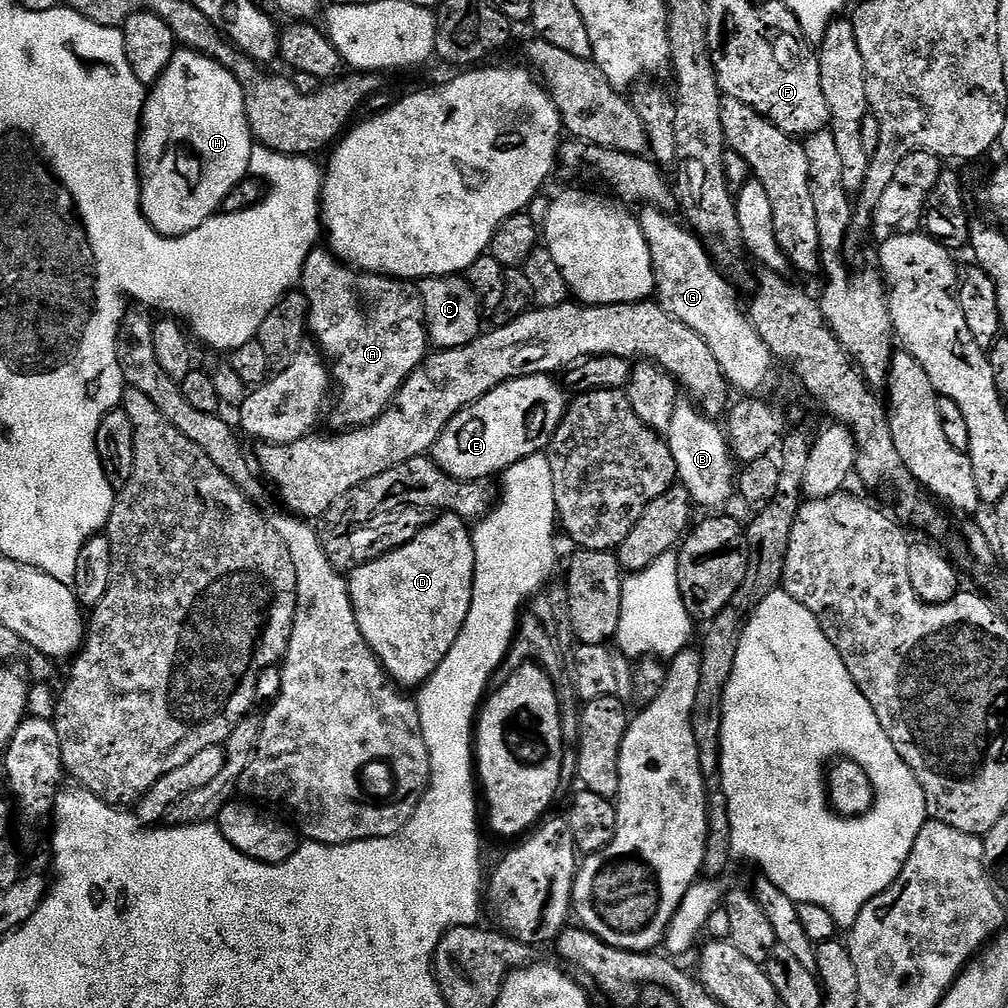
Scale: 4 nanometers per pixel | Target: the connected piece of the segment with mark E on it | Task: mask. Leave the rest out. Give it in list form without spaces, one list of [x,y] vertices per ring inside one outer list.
[[[551,375],[527,376],[499,384],[494,390],[490,390],[490,394],[486,394],[468,408],[463,408],[448,423],[446,430],[442,430],[438,442],[432,447],[432,459],[441,470],[454,478],[484,482],[489,479],[487,476],[499,477],[510,466],[514,466],[514,462],[522,462],[522,458],[544,452],[562,422],[566,407],[565,389],[552,380],[555,379]]]

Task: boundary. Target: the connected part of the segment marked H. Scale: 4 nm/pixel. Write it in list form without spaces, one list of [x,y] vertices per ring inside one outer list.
[[[181,47],[177,50],[170,58],[170,66],[166,66],[162,78],[158,78],[158,82],[151,85],[147,93],[144,113],[140,116],[140,134],[136,142],[136,167],[140,174],[140,208],[153,230],[163,236],[185,236],[198,230],[198,226],[202,226],[202,222],[206,222],[211,216],[217,215],[223,209],[226,194],[230,194],[230,190],[234,190],[234,186],[238,186],[238,182],[242,182],[249,175],[248,167],[253,147],[254,137],[248,125],[246,102],[238,78],[234,78],[234,74],[226,70],[226,66],[214,62],[209,56],[204,56],[192,48]]]

